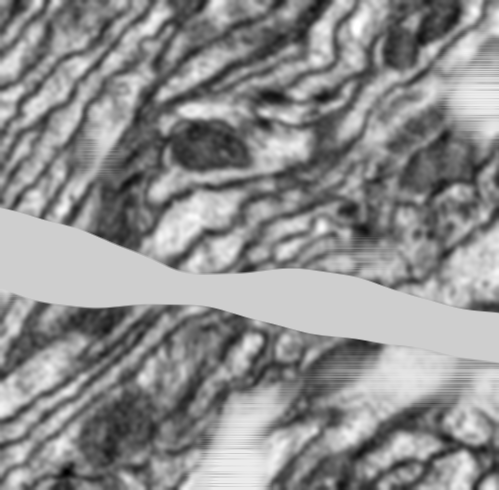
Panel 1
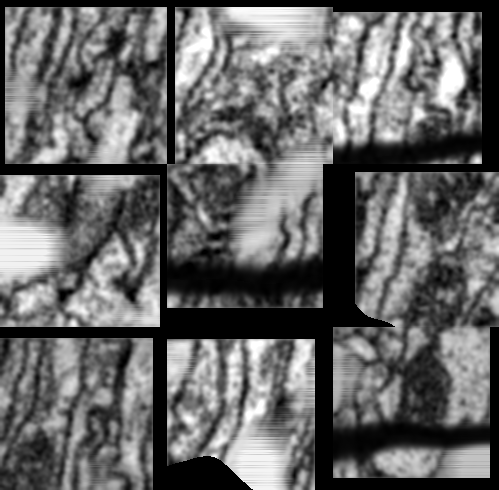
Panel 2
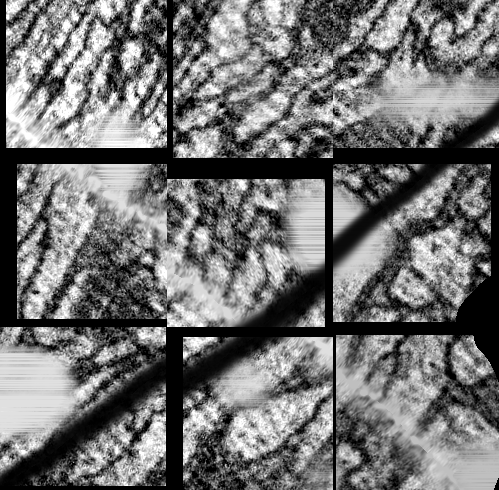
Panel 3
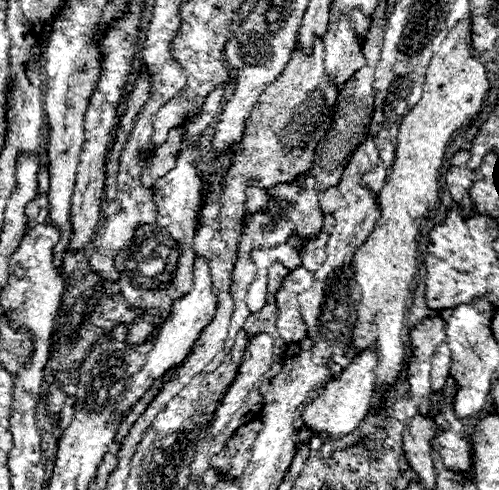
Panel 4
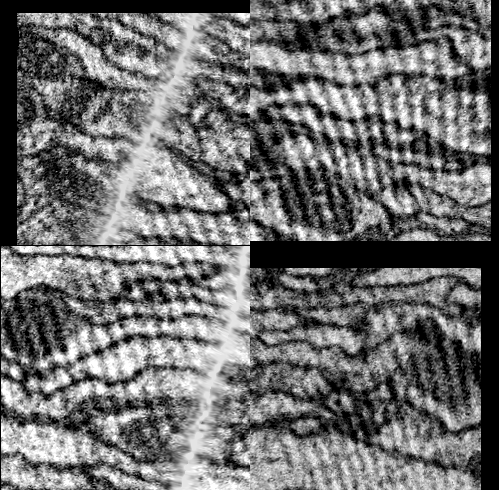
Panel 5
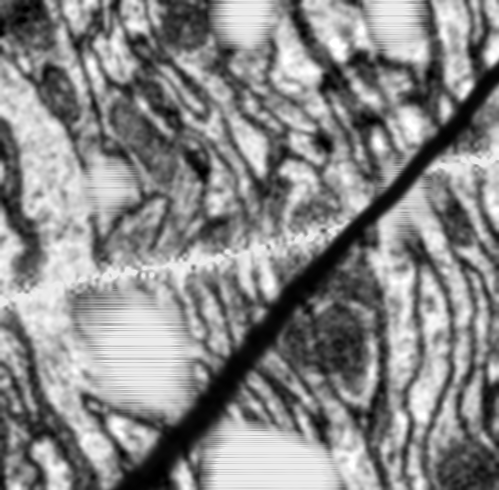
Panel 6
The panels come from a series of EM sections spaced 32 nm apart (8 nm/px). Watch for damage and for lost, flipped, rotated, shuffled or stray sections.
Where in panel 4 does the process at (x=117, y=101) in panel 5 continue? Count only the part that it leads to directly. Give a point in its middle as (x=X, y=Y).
(x=234, y=457)

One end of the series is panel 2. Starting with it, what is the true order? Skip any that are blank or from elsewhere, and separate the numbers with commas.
2, 4, 1, 3, 6, 5

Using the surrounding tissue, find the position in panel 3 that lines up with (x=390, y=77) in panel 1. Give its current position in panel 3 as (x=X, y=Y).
(x=326, y=62)

